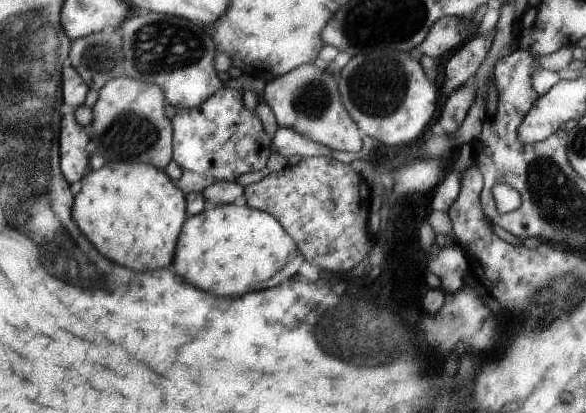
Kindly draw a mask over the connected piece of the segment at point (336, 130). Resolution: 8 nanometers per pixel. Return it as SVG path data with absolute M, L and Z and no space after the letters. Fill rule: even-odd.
M314 64L300 65L284 75L270 79L262 89L261 98L270 106L278 126L292 127L296 133L302 133L302 137L312 139L330 150L353 153L360 151L362 135L343 106L338 78L318 69Z

